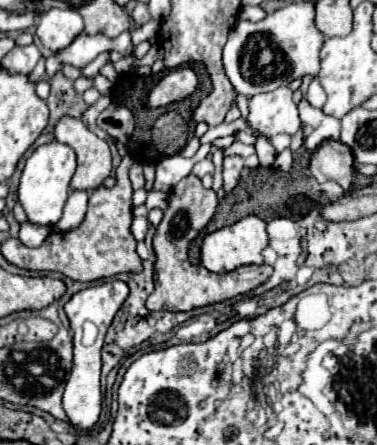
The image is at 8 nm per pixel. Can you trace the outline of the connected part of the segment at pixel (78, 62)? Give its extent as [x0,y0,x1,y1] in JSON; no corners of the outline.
[44,33,132,81]

